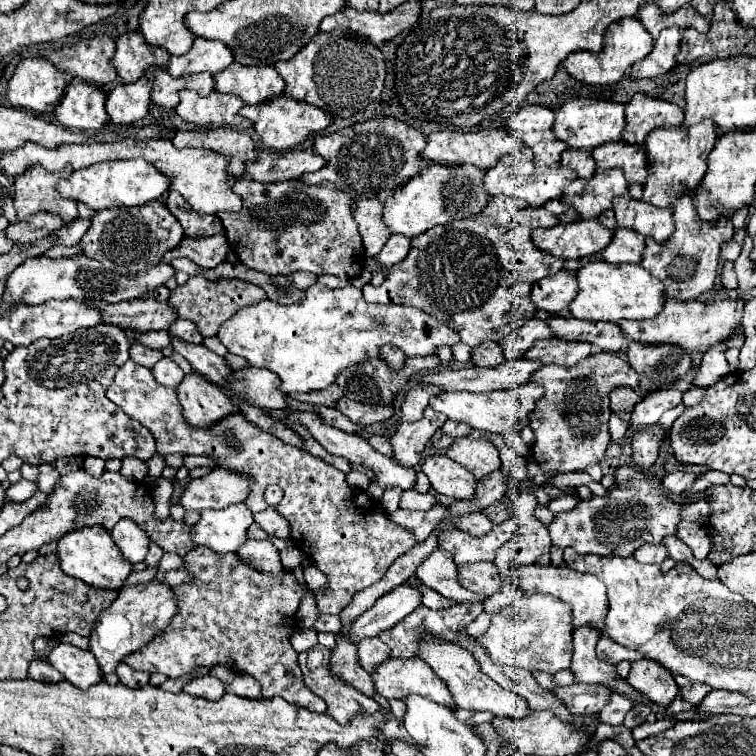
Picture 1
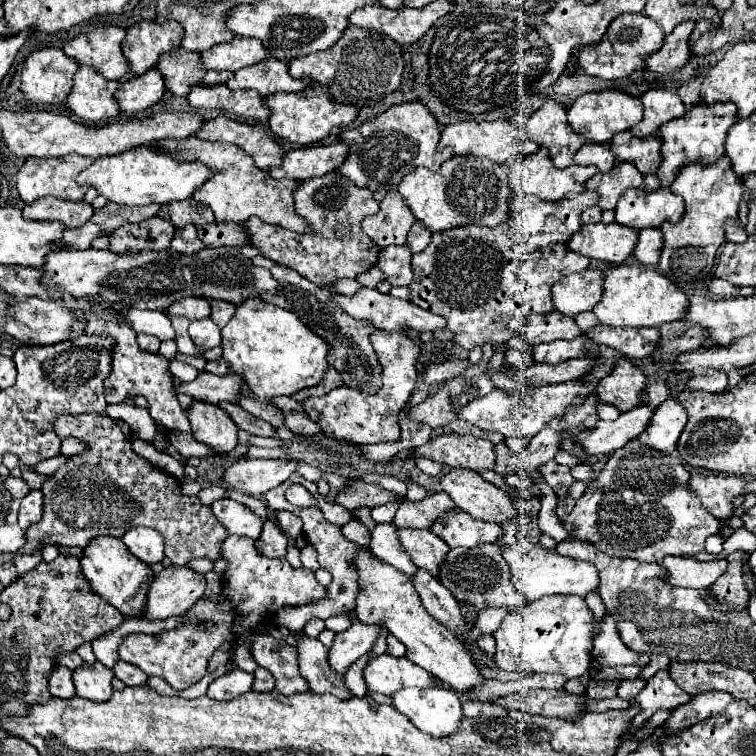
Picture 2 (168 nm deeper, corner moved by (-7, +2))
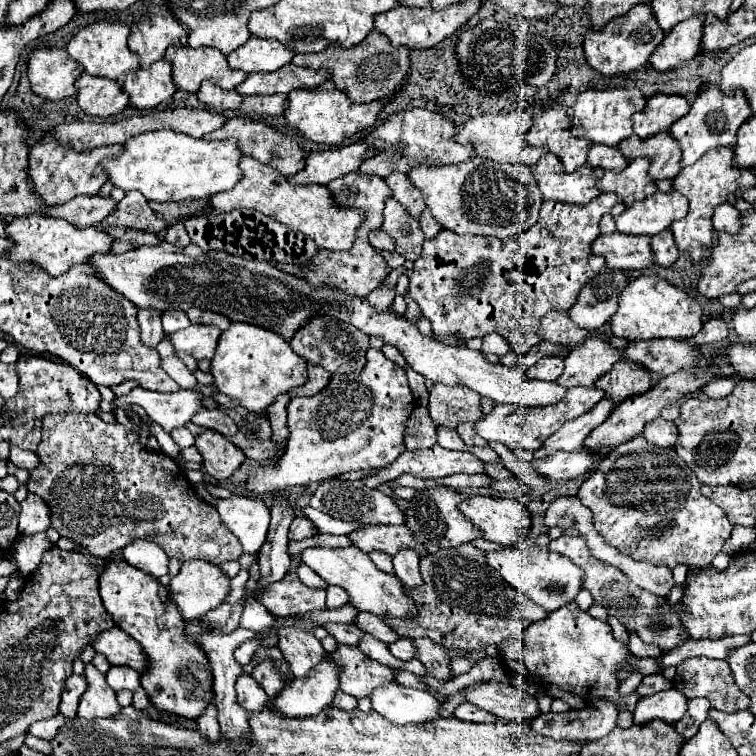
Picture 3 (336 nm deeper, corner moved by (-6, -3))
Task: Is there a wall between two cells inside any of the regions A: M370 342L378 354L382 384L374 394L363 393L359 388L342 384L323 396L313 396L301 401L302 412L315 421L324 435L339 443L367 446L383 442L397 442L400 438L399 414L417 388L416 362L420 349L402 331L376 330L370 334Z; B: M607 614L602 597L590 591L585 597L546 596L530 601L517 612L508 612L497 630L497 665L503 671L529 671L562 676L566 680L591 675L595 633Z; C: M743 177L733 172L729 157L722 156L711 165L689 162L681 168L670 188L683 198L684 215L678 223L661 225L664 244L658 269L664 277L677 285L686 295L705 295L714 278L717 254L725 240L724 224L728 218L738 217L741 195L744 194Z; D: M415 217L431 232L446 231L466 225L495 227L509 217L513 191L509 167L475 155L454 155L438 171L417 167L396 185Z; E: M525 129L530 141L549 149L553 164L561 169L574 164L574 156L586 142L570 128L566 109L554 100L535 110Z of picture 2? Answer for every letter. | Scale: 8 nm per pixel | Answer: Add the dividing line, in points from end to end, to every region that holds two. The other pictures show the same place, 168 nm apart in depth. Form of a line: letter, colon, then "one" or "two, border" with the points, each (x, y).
A: one
B: two, border (584, 597), (586, 606), (594, 616), (597, 628)
C: one
D: one
E: one

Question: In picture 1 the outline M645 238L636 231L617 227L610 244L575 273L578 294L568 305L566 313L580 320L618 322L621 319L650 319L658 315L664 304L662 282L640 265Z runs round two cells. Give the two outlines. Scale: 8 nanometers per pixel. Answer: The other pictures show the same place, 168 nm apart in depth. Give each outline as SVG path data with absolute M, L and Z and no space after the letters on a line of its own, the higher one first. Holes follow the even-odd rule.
M617 227L610 244L598 253L595 258L609 263L640 264L645 249L645 238L636 231Z
M593 257L575 273L578 294L566 313L580 320L618 322L621 319L650 319L658 315L664 304L662 282L640 264L609 263Z

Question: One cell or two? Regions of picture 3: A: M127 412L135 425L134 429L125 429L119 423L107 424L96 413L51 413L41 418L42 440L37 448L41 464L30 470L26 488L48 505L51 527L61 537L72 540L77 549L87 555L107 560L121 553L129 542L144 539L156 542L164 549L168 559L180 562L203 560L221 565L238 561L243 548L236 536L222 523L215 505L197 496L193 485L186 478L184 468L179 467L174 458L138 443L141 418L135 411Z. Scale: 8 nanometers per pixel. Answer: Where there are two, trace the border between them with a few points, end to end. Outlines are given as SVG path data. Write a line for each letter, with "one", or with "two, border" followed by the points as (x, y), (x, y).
A: one

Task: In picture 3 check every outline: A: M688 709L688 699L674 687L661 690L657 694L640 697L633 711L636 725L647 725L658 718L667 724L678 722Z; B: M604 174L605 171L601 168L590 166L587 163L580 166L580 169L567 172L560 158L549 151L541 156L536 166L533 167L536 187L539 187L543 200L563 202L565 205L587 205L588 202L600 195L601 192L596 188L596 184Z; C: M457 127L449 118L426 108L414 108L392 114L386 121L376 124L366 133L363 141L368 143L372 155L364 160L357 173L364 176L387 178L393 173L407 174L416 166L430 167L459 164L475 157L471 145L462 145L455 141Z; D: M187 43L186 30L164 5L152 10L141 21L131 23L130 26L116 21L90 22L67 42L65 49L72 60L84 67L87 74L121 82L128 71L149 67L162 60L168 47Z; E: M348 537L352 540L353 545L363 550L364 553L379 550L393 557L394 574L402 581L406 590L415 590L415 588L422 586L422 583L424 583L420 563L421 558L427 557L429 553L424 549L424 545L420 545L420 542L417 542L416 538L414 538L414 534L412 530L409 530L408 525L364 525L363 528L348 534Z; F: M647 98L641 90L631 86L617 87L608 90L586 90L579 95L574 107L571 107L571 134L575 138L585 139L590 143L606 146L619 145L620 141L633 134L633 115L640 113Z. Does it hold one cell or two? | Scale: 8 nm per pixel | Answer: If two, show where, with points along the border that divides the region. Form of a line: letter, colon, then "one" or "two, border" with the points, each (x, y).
A: one
B: one
C: one
D: two, border (130, 26), (126, 44), (137, 55), (139, 67)
E: two, border (392, 556), (403, 548), (408, 548), (420, 559)
F: one

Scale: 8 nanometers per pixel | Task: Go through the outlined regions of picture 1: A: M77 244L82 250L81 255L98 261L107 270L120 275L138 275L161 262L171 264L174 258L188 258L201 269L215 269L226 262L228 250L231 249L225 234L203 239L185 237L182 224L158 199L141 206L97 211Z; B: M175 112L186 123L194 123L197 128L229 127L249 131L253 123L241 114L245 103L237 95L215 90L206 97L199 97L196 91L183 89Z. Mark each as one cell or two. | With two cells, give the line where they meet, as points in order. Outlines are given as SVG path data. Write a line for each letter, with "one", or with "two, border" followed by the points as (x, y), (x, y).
A: two, border (185, 238), (177, 246), (168, 250), (161, 257), (161, 261)
B: one

